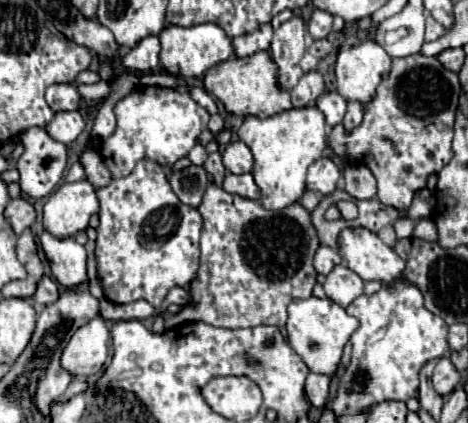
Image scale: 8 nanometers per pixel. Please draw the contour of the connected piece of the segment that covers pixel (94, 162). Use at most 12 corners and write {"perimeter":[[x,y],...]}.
{"perimeter":[[85,150],[81,164],[87,180],[103,188],[113,180],[97,150]]}

